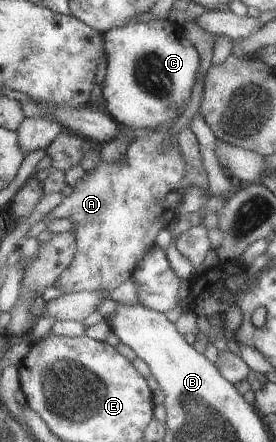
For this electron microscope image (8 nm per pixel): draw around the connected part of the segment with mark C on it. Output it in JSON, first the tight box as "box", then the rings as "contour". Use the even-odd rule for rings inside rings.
{"box":[101,19,200,129],"contour":[[[166,19],[130,22],[101,35],[106,59],[101,94],[105,112],[129,129],[172,127],[190,98],[200,58],[180,28]]]}

